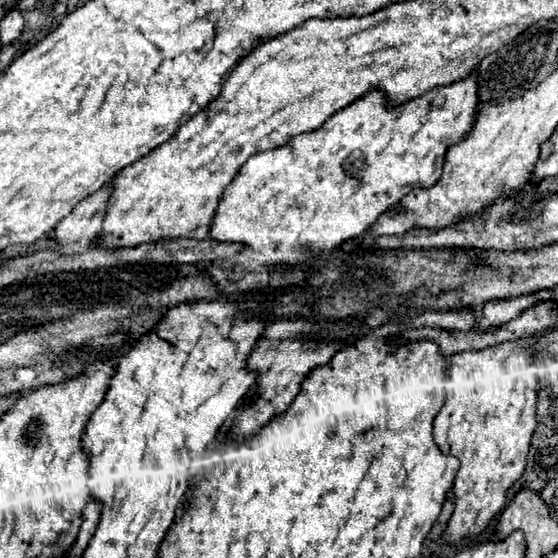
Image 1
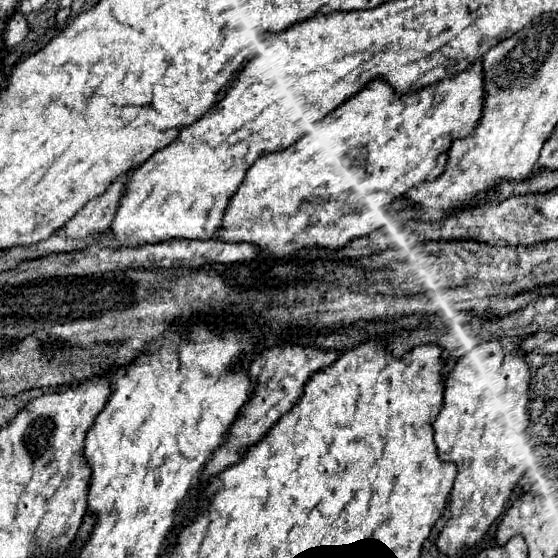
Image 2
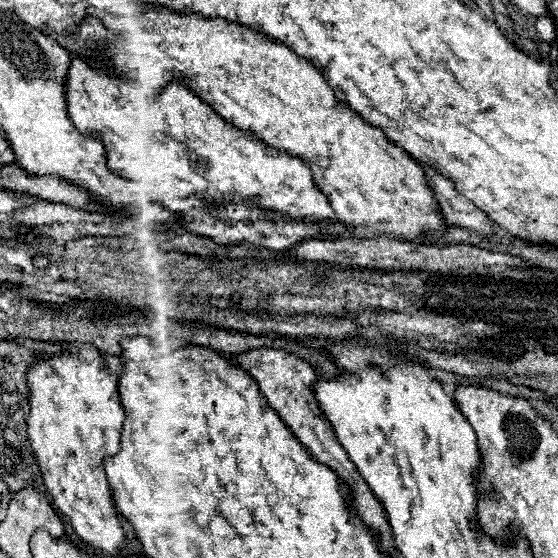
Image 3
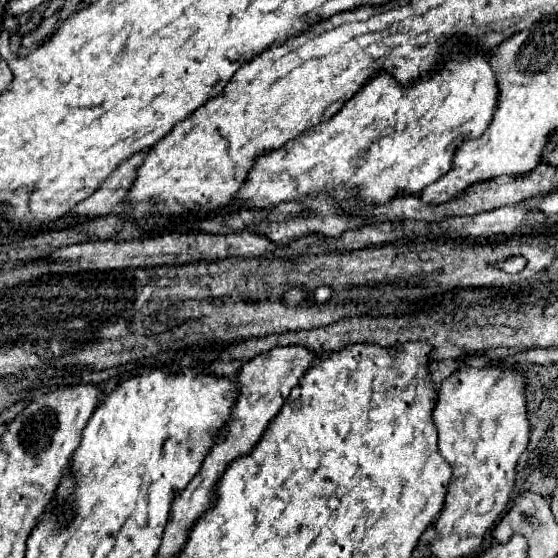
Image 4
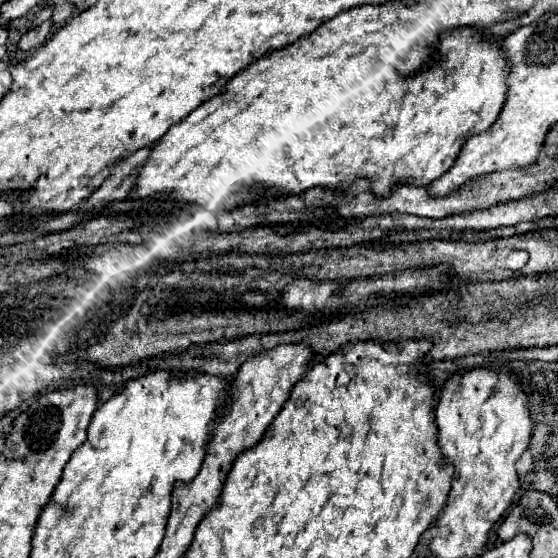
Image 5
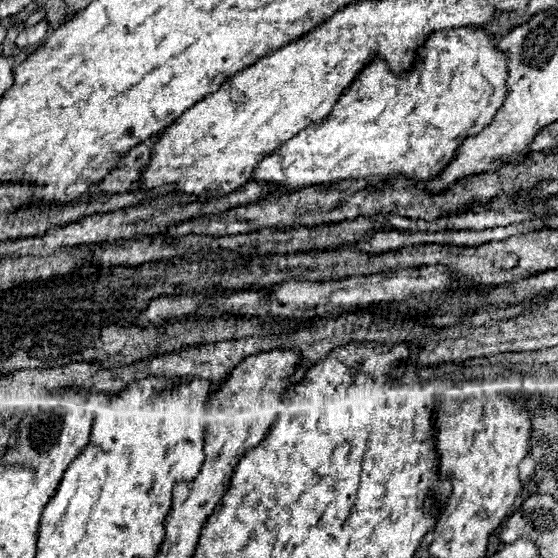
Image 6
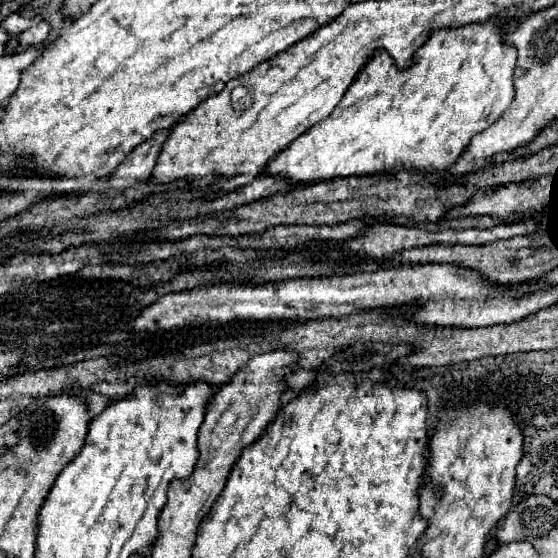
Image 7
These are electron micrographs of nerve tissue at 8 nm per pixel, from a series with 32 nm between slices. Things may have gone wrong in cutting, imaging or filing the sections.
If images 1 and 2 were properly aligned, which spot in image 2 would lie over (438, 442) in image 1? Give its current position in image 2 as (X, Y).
(437, 447)

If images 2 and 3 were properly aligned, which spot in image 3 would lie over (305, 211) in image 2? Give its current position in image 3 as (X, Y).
(255, 211)

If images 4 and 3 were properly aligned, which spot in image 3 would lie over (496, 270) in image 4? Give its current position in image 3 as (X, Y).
(60, 266)

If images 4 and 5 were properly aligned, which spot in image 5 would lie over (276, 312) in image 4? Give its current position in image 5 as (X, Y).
(279, 309)

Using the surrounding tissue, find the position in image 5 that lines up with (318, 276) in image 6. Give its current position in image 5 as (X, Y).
(326, 273)

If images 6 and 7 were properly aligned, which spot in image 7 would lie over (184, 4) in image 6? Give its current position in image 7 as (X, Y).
(189, 4)

